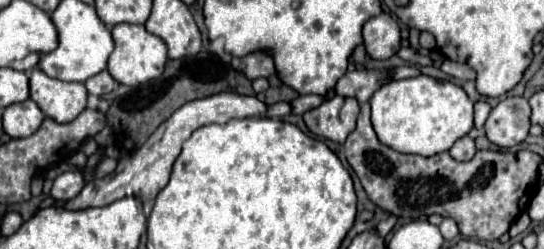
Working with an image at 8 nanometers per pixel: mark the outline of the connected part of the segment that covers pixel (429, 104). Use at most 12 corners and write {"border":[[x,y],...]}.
{"border":[[419,74],[371,96],[401,154],[447,152],[473,128],[461,86]]}

